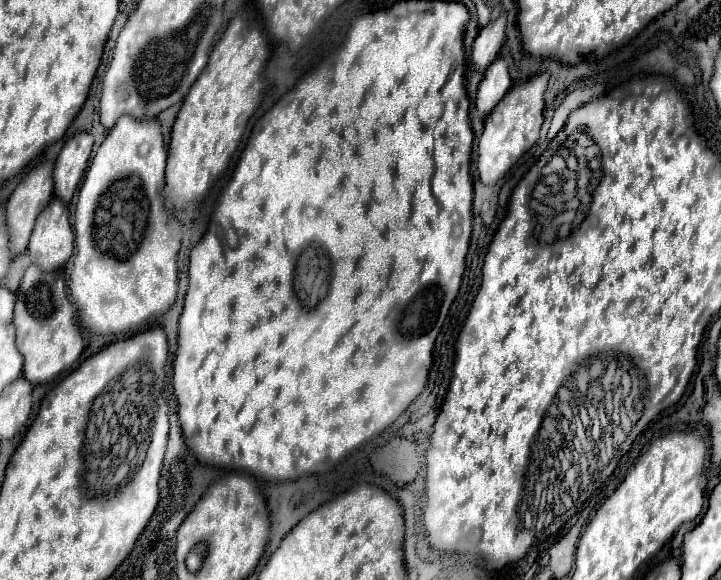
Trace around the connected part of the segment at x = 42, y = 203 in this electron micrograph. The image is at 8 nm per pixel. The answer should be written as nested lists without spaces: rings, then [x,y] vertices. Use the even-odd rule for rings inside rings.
[[[42,161],[36,165],[26,179],[14,189],[6,205],[6,223],[12,235],[12,251],[24,253],[28,247],[28,237],[32,233],[36,215],[48,205],[54,193],[52,183],[52,167],[54,163]]]

